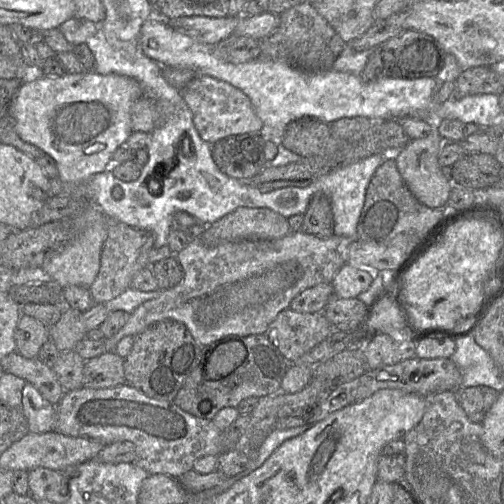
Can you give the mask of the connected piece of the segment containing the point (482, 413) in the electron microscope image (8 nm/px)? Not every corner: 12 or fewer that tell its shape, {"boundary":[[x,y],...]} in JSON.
{"boundary":[[486,386],[454,394],[468,418],[482,423],[499,392]]}

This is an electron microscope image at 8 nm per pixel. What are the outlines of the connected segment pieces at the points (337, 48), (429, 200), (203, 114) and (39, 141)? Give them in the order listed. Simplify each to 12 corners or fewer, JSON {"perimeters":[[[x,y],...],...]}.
{"perimeters":[[[309,3],[279,15],[260,59],[308,72],[332,66],[345,43]],[[437,122],[394,154],[413,196],[432,209],[448,202],[452,181],[438,162]],[[197,75],[182,90],[208,144],[264,128],[249,97]],[[32,76],[19,137],[81,186],[133,132],[134,79]]]}

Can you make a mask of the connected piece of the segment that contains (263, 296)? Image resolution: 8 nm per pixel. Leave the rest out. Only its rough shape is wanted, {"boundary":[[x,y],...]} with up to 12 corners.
{"boundary":[[301,230],[175,257],[182,279],[105,338],[164,320],[200,347],[265,334],[353,239]]}

